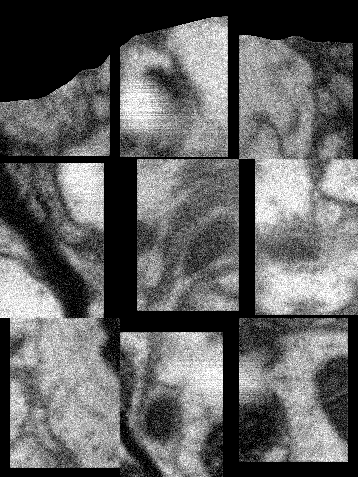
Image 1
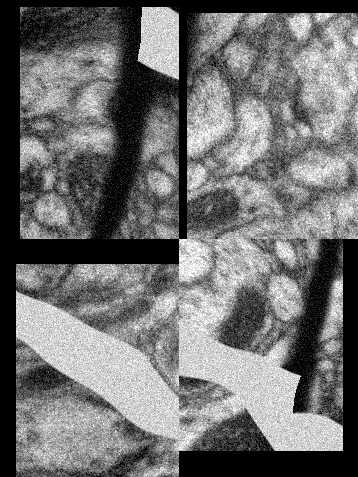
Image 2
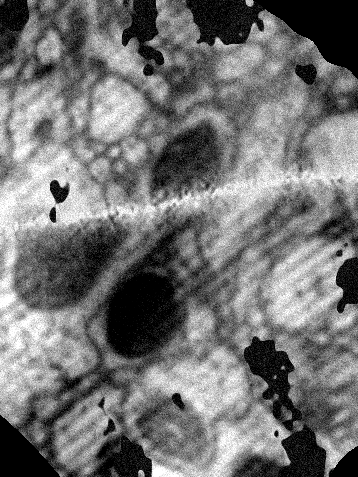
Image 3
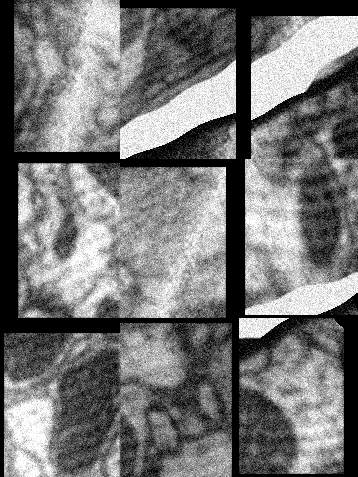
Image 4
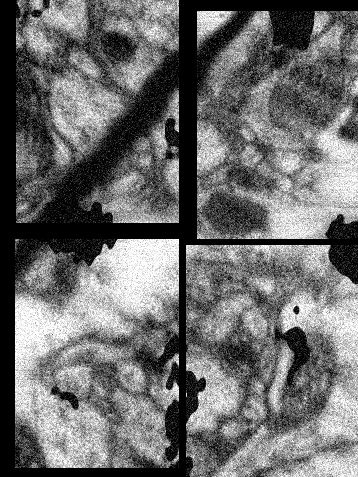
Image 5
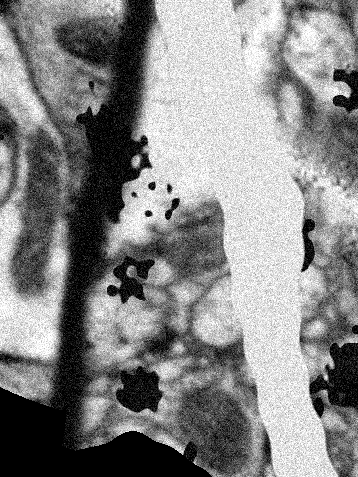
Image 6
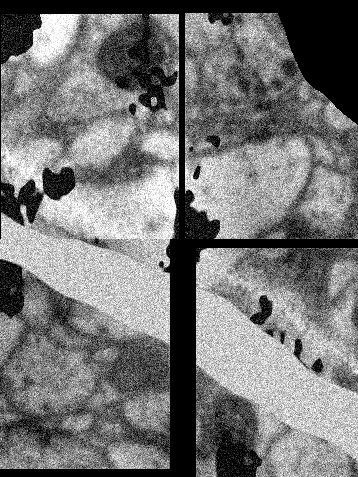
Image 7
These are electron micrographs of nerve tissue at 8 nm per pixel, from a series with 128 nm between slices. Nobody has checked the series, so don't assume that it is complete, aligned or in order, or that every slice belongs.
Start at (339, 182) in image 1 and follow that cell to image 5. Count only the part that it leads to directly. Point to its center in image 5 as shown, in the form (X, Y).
(255, 409)

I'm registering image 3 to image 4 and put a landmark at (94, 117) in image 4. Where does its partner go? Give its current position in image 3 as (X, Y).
(87, 35)

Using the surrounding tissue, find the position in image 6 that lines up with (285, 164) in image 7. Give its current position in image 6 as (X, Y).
(260, 27)

